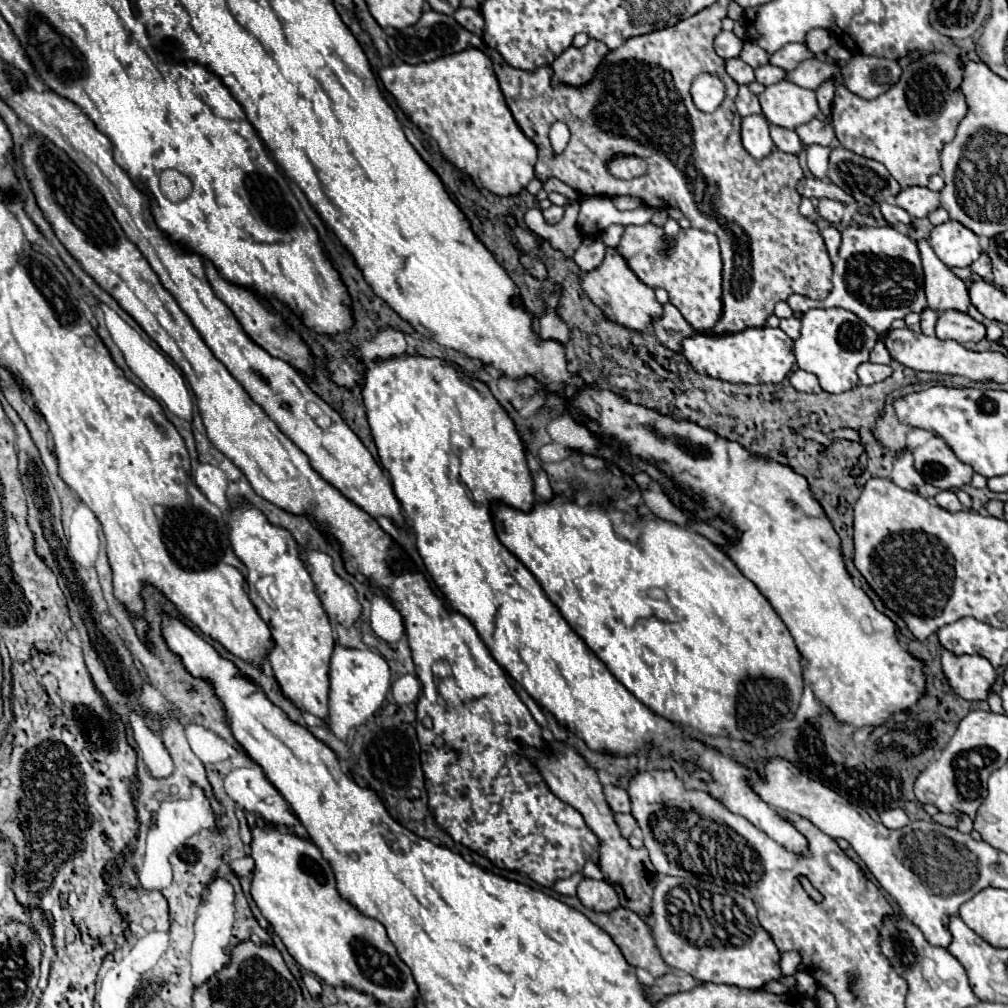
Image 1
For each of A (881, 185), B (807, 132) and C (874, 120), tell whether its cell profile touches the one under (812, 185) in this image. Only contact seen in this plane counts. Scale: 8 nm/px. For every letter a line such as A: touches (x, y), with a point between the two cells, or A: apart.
A: touches (841, 188)
B: apart
C: apart

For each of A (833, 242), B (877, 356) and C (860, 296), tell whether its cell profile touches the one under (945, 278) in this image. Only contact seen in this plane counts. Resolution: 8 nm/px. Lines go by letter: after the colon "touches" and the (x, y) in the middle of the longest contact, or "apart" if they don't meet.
A: apart
B: apart
C: touches (923, 274)

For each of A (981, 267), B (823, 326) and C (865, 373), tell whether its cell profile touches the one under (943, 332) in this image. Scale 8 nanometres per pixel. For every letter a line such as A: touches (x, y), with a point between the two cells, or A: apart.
A: apart
B: apart
C: apart

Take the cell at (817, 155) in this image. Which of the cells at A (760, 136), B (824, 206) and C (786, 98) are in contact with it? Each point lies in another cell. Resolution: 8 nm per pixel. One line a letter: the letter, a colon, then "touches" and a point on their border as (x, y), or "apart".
A: apart
B: apart
C: apart

